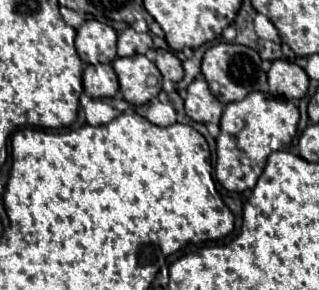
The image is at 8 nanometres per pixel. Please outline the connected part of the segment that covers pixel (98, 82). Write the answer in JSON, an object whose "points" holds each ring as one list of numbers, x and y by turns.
{"points":[[87,64,83,70,83,88,89,98,109,98,119,90,117,74,111,64]]}

